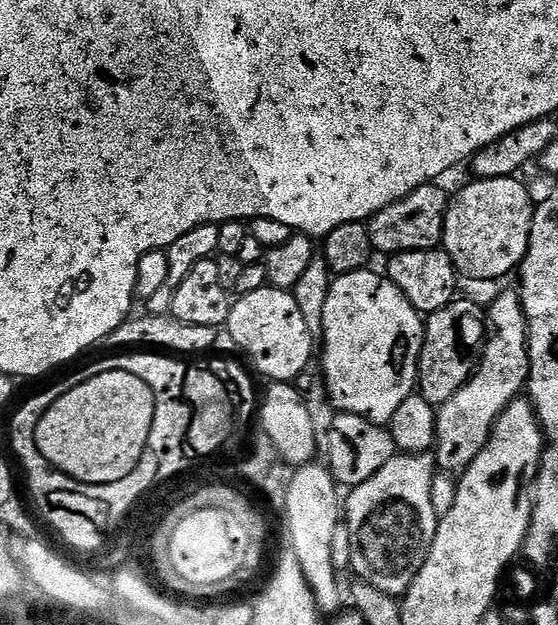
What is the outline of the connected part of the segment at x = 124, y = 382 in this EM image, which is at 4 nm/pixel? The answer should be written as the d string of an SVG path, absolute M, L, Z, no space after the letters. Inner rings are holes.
M113 370L89 377L63 397L57 398L35 428L35 441L41 454L51 465L74 480L86 484L108 485L121 482L139 464L148 451L150 428L154 422L155 396L150 383L130 370Z

